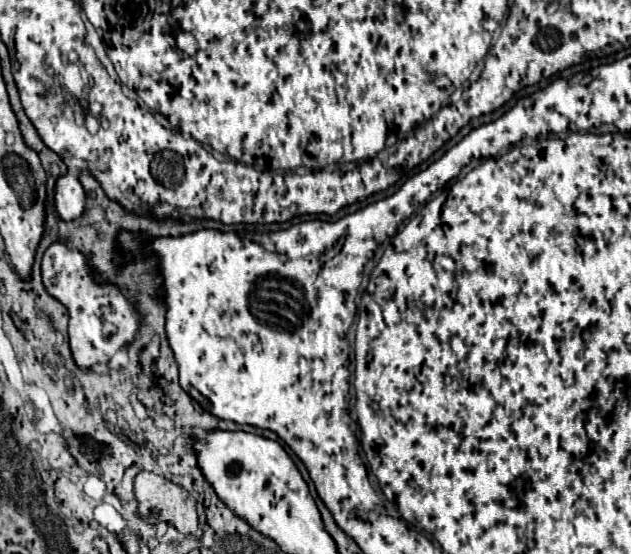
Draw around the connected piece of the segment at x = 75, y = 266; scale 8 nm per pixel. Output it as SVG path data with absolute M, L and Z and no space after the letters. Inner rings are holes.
M55 242L43 254L41 270L43 284L49 294L69 306L71 350L75 362L81 368L107 364L117 350L133 342L133 334L137 334L137 322L141 320L141 316L119 288L95 284L93 270L89 270L89 258L85 258L85 254L77 254L77 250Z

